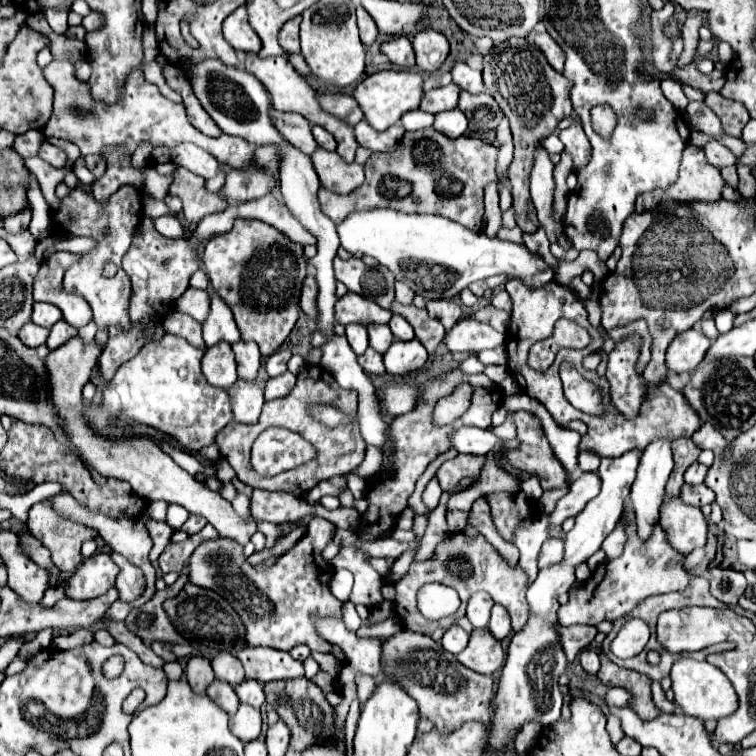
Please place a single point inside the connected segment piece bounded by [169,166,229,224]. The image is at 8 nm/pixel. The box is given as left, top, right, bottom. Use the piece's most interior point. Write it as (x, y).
(197, 201)

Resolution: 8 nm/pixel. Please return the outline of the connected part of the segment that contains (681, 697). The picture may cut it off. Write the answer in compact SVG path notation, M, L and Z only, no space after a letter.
M679 658L671 670L675 704L683 714L695 716L699 720L719 720L731 716L737 710L737 694L729 678L709 662L697 662L693 658Z

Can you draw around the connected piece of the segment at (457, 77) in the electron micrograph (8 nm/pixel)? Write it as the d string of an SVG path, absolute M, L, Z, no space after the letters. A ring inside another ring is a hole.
M459 62L453 66L451 70L453 74L453 82L461 88L461 90L467 90L471 94L479 94L483 90L483 78L481 78L481 72L469 68L467 64Z

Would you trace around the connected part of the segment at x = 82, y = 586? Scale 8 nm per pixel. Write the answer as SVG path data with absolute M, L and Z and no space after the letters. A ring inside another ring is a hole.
M93 554L69 578L63 580L65 596L71 600L97 598L115 586L117 574L119 568L109 554Z

